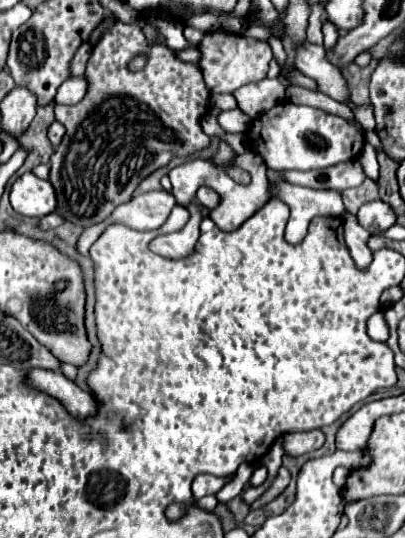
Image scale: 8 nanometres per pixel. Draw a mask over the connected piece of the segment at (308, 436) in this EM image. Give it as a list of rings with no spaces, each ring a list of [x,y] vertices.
[[[307,430],[307,432],[293,432],[285,436],[285,452],[291,456],[299,456],[305,452],[313,452],[321,448],[325,442],[325,434],[321,430]]]

